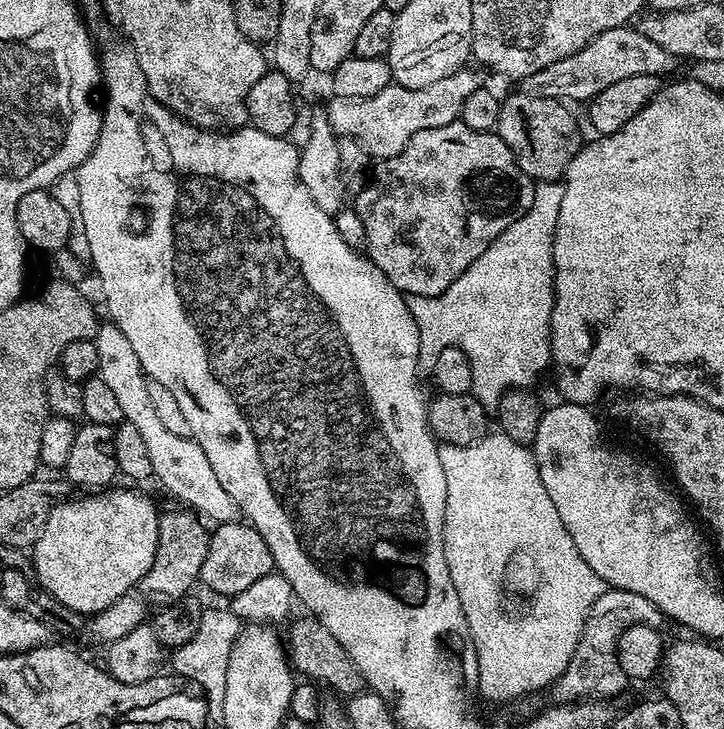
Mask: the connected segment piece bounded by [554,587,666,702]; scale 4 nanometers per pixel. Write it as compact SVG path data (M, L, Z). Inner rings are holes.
M609 587L590 606L588 620L580 635L578 646L574 650L574 658L566 666L566 670L556 680L554 693L557 701L579 702L581 700L610 701L611 696L616 696L624 687L630 684L628 675L618 666L618 638L630 626L645 624L651 628L660 628L665 623L664 613L650 602L650 598L642 598L642 594L630 594L630 590Z

